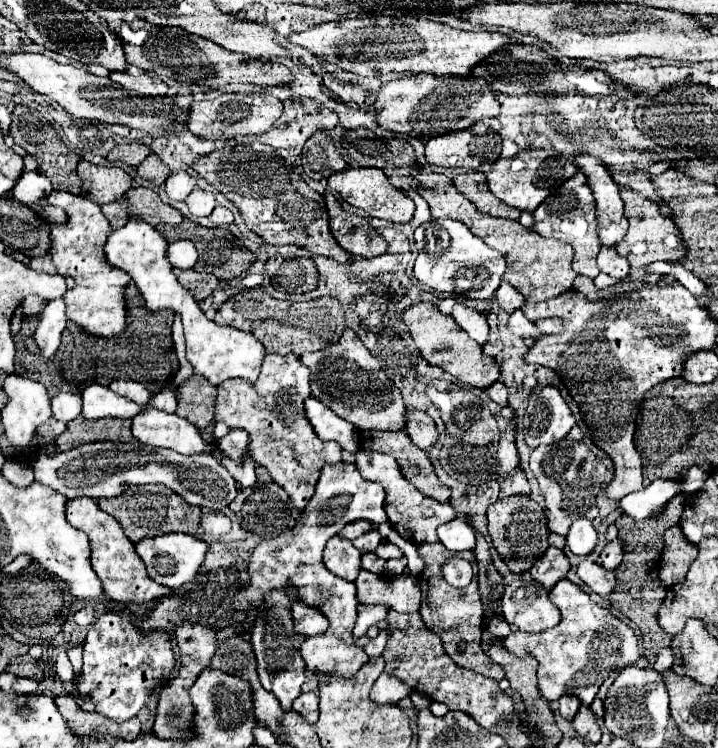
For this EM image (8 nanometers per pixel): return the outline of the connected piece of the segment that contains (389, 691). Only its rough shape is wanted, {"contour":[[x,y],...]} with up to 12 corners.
{"contour":[[382,674],[370,698],[398,704],[412,690],[396,676]]}

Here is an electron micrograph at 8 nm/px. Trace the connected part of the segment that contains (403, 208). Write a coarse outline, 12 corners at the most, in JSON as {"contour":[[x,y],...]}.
{"contour":[[346,168],[328,186],[368,216],[406,224],[414,202],[378,168]]}

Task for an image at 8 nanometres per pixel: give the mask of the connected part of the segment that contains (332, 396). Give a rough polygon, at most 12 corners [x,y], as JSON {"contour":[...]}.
{"contour":[[356,332],[300,356],[310,396],[358,430],[402,430],[400,390]]}

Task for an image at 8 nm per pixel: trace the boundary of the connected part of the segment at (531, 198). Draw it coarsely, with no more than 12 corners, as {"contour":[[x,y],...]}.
{"contour":[[498,158],[488,190],[534,212],[578,168],[566,158]]}

